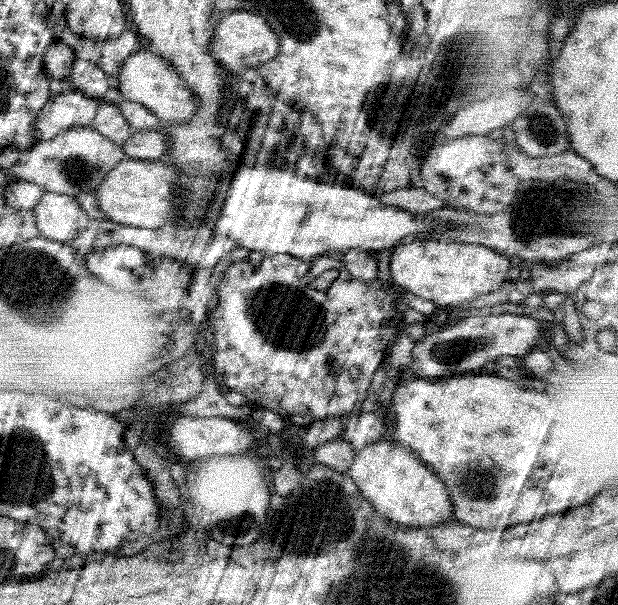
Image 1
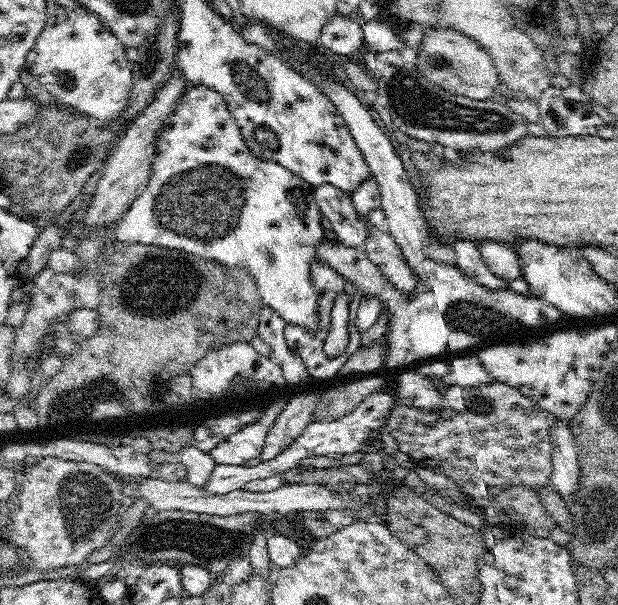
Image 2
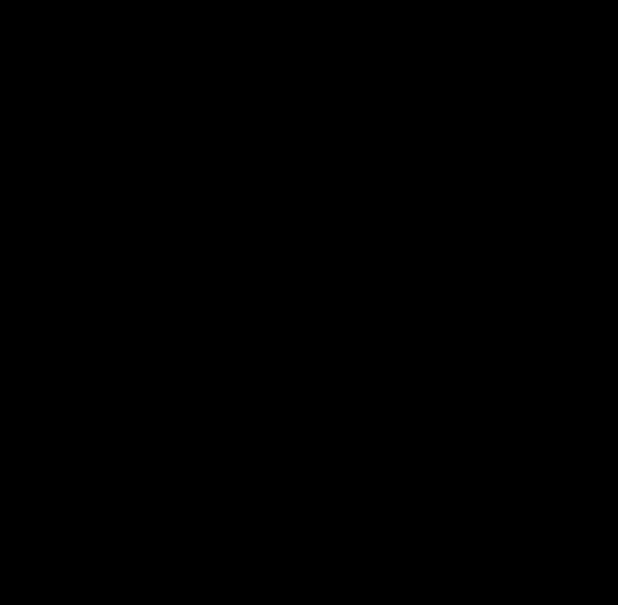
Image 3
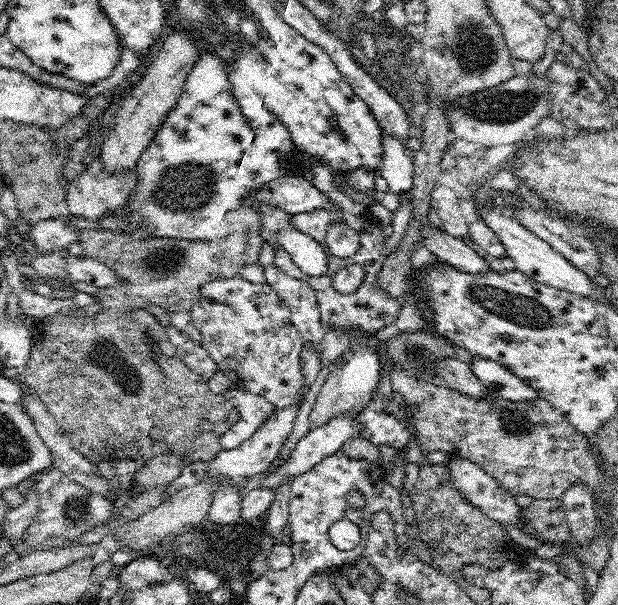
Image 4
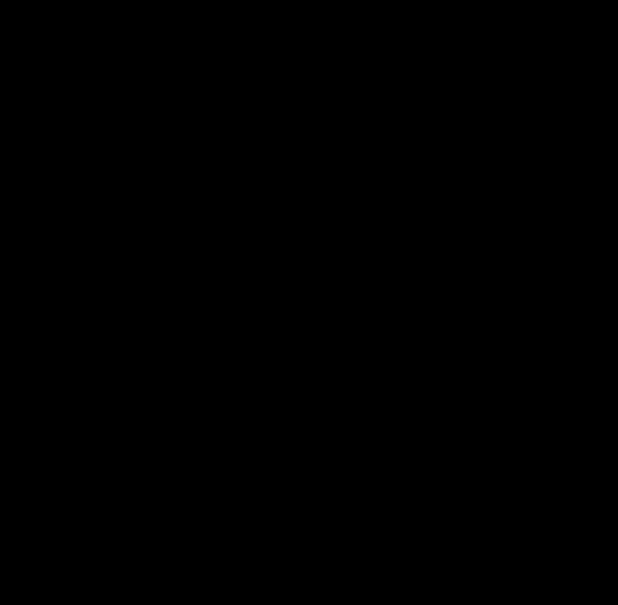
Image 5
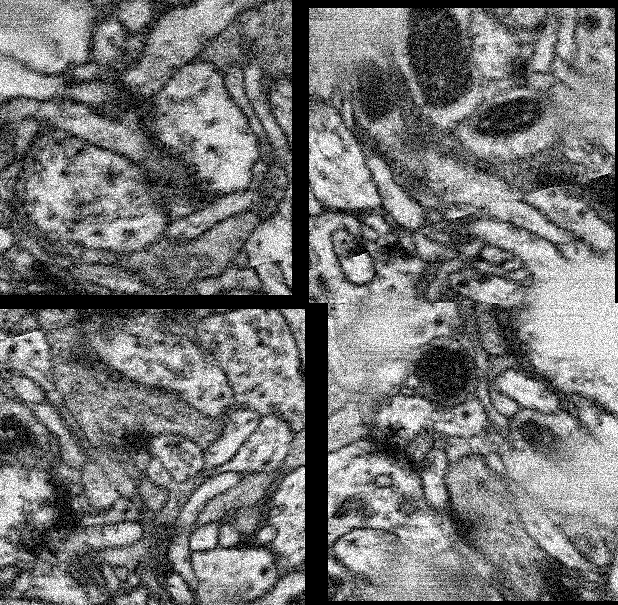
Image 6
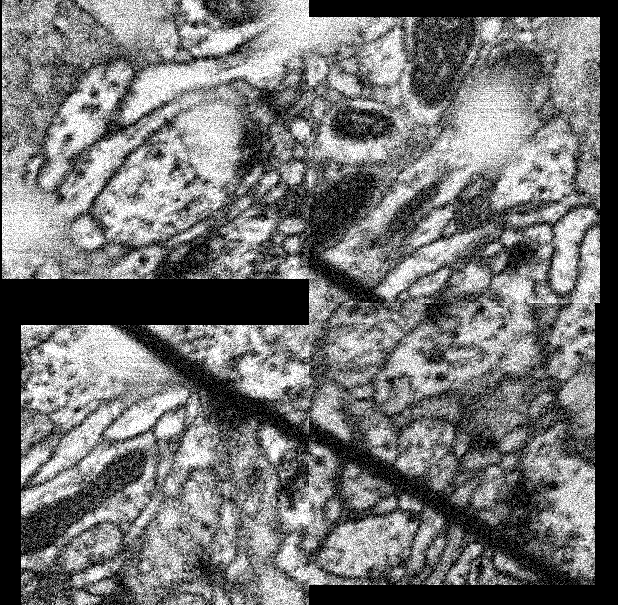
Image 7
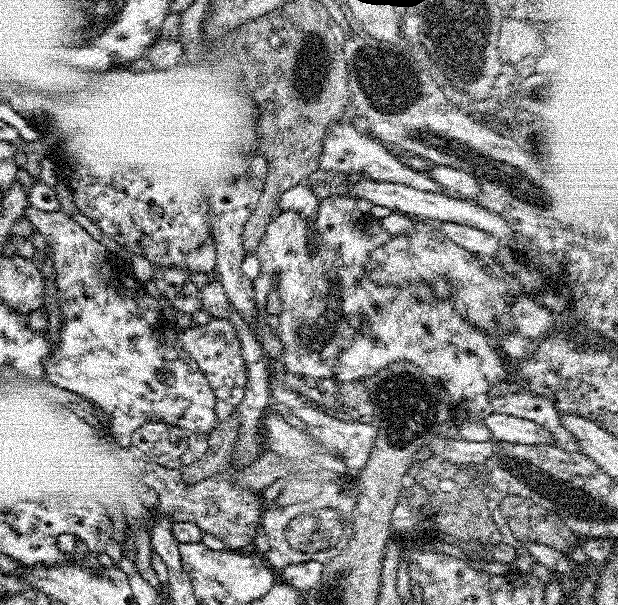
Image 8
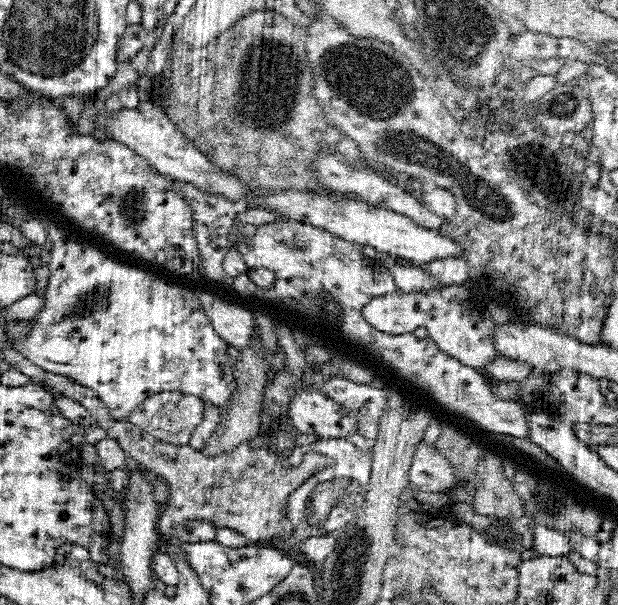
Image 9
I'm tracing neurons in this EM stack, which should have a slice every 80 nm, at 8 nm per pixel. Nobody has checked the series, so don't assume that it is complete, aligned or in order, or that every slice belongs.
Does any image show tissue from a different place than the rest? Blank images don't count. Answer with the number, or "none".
1

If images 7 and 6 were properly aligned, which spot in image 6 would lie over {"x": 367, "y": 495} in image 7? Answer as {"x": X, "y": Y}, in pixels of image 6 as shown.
{"x": 242, "y": 528}

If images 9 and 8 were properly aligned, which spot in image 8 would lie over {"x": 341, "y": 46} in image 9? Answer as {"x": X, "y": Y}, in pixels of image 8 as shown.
{"x": 364, "y": 44}

